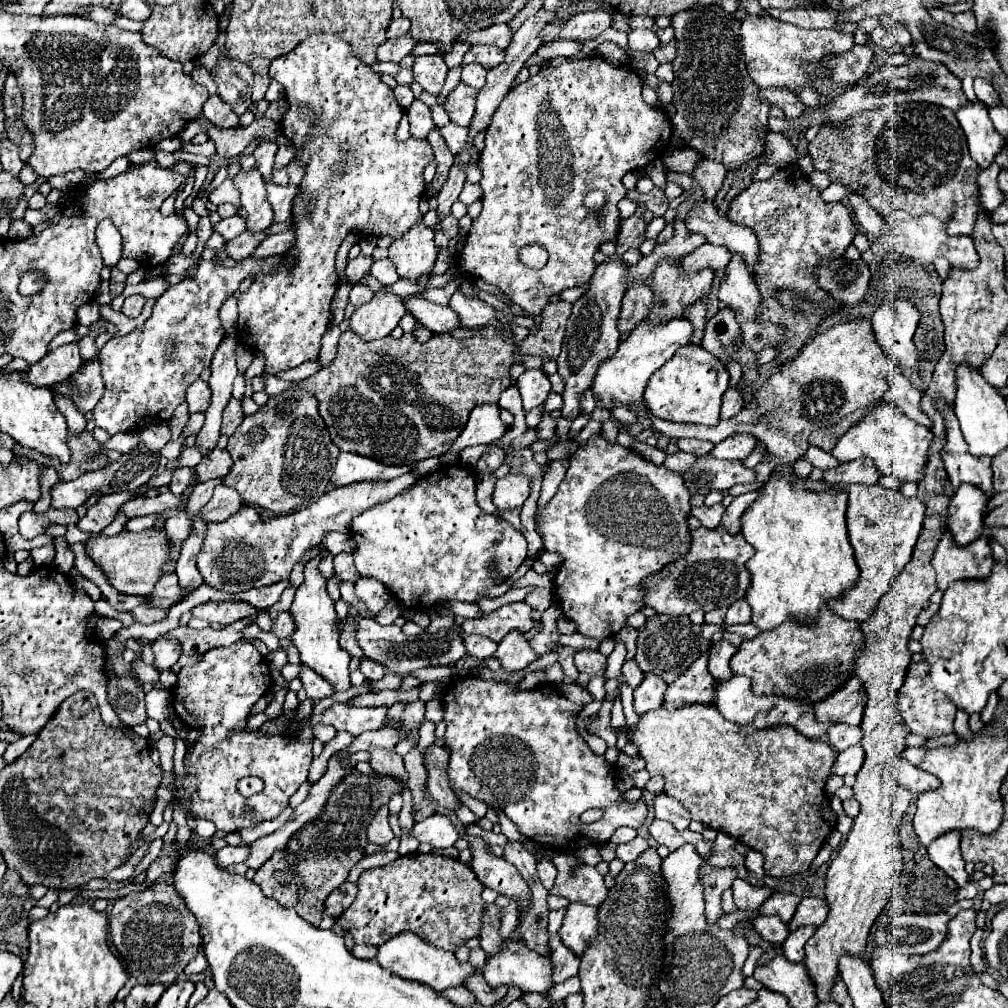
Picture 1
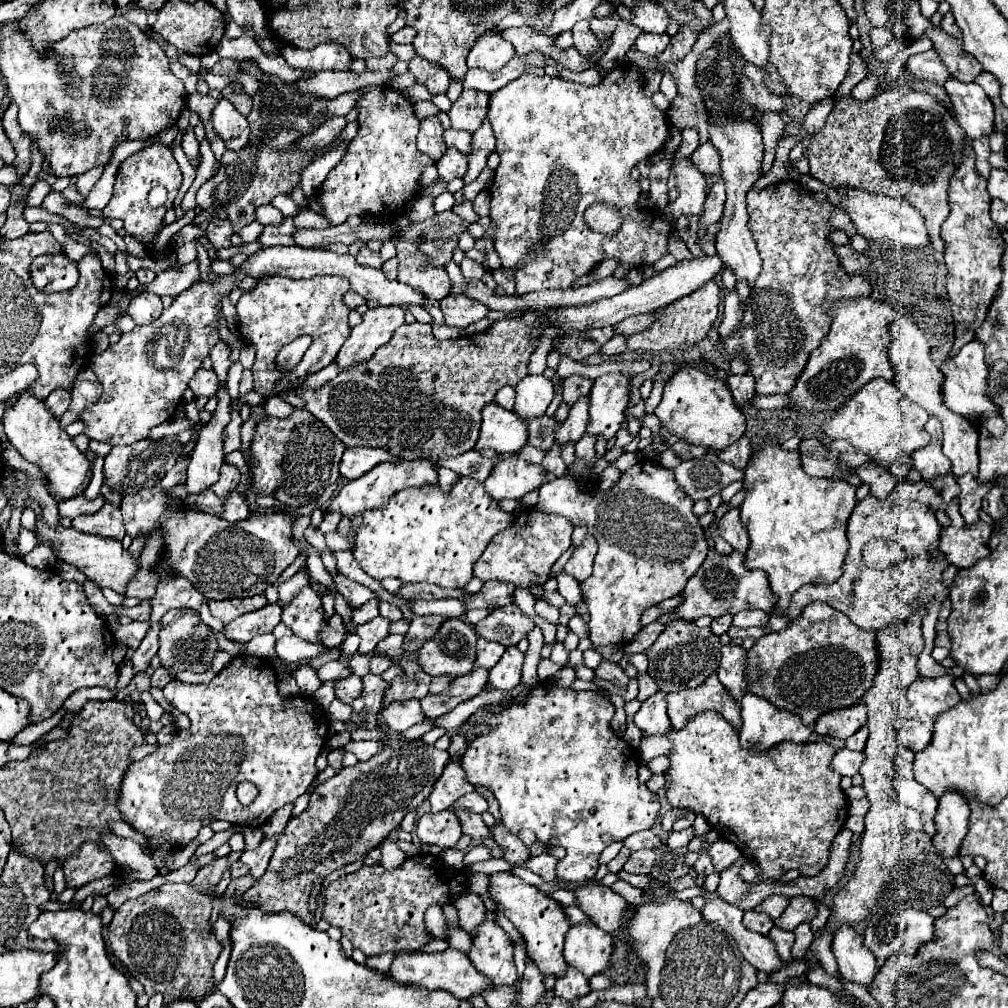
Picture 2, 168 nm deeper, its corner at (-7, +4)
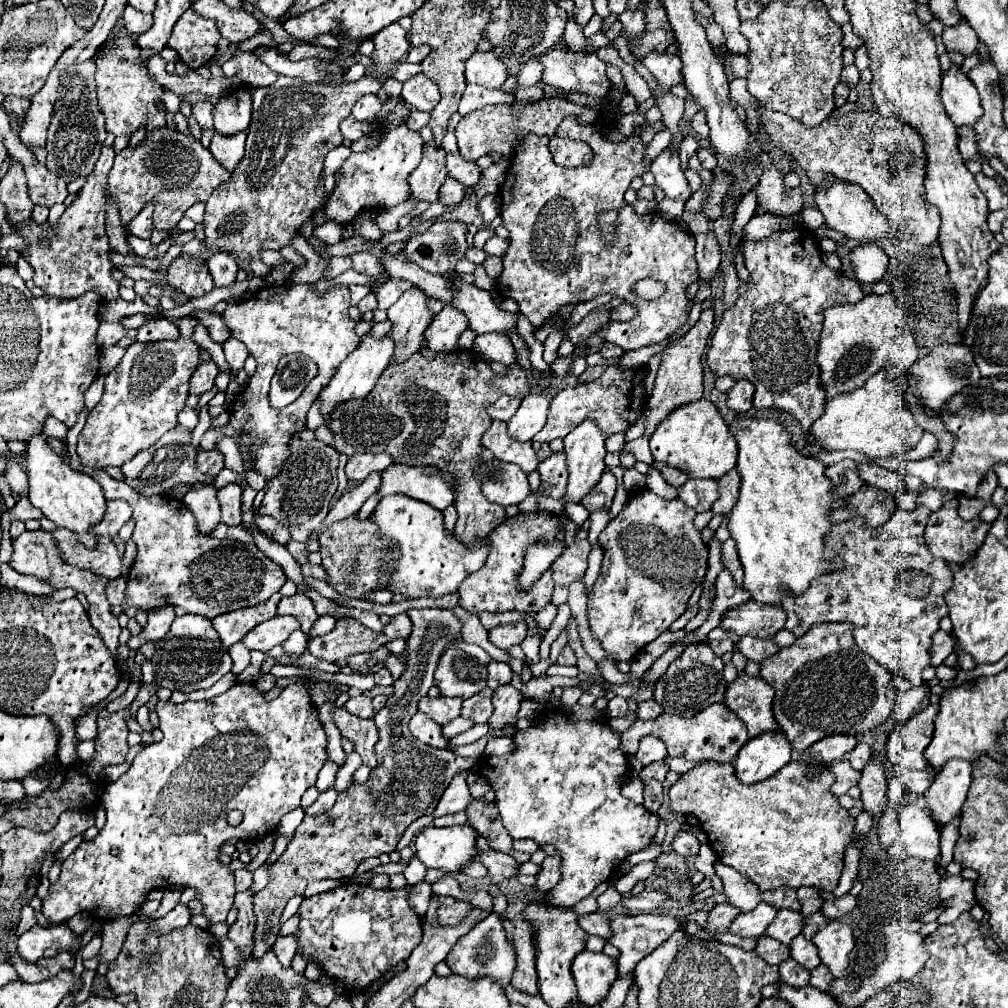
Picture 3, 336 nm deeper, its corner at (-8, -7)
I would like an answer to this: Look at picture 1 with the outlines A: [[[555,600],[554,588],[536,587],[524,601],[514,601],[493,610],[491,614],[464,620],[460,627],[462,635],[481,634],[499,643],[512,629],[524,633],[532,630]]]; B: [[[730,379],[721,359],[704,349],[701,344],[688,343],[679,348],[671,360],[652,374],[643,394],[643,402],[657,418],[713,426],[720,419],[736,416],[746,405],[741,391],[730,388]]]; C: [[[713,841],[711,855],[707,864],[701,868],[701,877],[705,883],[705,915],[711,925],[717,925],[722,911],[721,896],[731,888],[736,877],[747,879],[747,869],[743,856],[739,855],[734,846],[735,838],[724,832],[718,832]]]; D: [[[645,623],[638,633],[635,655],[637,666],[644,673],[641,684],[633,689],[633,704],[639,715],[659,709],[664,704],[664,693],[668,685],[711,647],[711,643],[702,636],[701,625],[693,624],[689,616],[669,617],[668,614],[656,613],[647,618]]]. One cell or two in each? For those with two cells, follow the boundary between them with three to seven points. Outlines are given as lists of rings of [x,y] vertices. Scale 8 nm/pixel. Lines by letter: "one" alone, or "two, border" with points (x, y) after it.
A: two, border (524, 601), (532, 608), (535, 625)
B: two, border (729, 386), (721, 399), (721, 418)
C: two, border (707, 863), (720, 867), (731, 865), (736, 869), (737, 876)
D: two, border (644, 673), (653, 672), (668, 684)

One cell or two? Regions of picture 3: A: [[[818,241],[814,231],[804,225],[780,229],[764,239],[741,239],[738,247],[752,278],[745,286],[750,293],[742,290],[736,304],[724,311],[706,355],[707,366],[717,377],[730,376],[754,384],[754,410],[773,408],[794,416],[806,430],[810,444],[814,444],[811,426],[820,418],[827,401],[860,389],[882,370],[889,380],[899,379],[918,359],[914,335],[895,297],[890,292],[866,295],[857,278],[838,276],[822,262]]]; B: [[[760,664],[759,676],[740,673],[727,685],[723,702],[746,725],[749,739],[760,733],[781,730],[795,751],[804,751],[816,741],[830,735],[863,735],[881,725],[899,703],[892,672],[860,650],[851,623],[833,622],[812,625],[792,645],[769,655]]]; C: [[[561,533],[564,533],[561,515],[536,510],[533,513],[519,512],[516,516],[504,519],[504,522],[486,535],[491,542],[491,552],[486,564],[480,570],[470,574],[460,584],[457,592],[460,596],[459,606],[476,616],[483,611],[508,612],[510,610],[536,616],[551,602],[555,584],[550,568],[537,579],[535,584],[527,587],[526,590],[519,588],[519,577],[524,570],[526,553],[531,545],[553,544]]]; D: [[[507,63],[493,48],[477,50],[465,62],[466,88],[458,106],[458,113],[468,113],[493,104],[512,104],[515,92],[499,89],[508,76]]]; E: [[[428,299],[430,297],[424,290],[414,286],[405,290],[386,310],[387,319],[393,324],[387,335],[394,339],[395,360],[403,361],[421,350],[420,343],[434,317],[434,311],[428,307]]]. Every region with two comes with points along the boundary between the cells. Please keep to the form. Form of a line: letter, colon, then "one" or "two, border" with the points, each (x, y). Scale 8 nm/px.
A: two, border (865, 294), (855, 302), (830, 306), (822, 314), (816, 364), (819, 385), (826, 401)
B: two, border (758, 676), (765, 680), (774, 693), (771, 705), (772, 716), (779, 729)
C: one
D: two, border (467, 84), (476, 83), (483, 84), (489, 88), (498, 88)
E: one

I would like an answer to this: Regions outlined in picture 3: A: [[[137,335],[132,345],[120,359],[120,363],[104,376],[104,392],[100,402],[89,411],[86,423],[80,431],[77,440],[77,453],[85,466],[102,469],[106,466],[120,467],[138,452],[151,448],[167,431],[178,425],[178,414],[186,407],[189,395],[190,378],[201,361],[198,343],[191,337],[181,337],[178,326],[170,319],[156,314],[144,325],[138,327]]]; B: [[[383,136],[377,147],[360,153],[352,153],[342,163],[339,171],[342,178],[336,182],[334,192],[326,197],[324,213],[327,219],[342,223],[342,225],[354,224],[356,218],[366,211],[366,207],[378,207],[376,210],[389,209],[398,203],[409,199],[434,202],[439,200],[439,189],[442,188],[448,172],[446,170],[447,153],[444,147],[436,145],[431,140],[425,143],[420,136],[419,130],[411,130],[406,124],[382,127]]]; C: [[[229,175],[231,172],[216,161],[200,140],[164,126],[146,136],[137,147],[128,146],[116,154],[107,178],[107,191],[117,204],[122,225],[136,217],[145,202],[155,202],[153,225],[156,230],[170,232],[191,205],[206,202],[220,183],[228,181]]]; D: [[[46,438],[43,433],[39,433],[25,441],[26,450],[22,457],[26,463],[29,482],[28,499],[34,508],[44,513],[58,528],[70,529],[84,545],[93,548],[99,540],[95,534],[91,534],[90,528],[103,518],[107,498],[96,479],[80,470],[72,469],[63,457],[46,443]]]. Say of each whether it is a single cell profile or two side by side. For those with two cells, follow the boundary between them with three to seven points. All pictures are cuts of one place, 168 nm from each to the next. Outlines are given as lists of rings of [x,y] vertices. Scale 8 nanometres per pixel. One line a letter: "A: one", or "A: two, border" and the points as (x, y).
A: two, border (179, 336), (174, 339), (137, 341)
B: two, border (425, 143), (422, 146), (420, 159), (407, 176), (411, 198)
C: one
D: one

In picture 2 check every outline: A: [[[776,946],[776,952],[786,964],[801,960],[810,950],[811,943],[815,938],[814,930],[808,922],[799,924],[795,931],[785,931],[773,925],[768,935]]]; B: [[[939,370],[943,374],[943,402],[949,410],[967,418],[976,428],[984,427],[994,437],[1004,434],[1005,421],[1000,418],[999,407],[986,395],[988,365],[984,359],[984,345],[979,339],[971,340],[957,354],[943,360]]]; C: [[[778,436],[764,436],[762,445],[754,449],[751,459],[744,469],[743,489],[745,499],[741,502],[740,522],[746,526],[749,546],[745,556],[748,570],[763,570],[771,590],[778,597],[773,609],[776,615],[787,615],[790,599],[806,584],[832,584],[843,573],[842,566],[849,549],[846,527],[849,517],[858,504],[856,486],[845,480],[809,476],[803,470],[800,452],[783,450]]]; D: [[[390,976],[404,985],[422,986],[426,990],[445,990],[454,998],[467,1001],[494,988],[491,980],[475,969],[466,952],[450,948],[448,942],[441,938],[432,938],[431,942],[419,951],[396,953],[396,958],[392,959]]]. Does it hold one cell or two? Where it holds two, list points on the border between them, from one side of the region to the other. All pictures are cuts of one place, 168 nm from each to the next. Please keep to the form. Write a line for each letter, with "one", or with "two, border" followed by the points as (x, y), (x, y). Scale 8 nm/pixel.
A: two, border (794, 931), (790, 949), (791, 955), (794, 958)
B: one
C: one
D: two, border (449, 947), (435, 953), (413, 952)

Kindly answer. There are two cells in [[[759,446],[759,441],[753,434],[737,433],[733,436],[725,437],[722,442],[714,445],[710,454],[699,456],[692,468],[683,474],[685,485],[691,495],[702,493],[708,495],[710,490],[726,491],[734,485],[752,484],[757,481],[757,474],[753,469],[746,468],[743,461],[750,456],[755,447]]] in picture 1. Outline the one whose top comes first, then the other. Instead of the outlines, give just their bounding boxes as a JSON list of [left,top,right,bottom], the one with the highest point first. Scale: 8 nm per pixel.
[[710,433,759,461],[683,454,757,495]]

